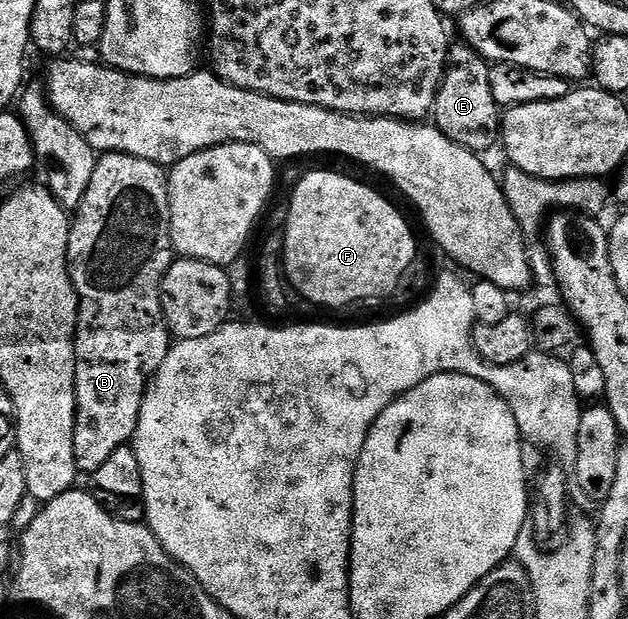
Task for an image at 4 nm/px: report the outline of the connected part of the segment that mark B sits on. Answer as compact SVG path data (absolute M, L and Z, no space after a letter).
M124 152L99 156L93 182L73 216L67 269L79 295L79 326L75 330L75 433L73 454L80 473L94 474L113 450L132 443L141 402L155 371L165 362L173 337L163 319L162 283L177 259L171 241L168 169Z

